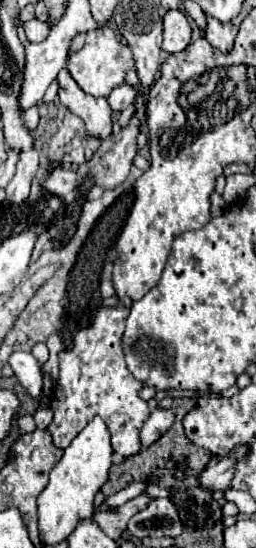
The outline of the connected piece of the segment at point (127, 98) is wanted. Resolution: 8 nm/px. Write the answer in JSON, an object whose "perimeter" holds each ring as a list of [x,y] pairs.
{"perimeter":[[[128,83],[114,87],[112,93],[108,95],[108,103],[110,103],[112,111],[124,111],[128,105],[132,105],[134,99],[136,99],[136,89]]]}

